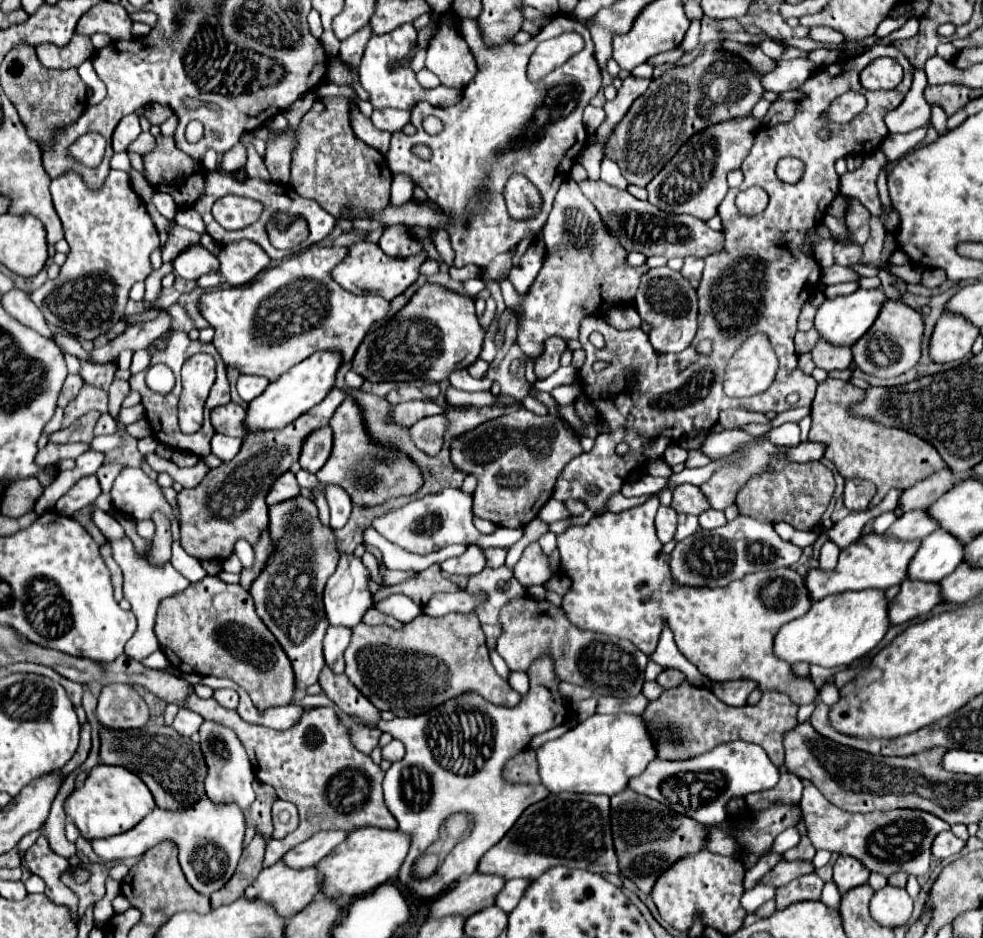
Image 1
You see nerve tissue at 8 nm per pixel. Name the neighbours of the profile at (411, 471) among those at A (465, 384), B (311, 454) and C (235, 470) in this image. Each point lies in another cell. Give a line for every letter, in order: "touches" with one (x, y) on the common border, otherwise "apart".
A: apart
B: touches (331, 449)
C: touches (335, 411)

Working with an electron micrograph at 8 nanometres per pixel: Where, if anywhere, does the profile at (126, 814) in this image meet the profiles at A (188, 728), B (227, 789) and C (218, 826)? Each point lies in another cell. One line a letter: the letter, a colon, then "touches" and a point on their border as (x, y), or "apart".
A: apart
B: apart
C: touches (126, 830)

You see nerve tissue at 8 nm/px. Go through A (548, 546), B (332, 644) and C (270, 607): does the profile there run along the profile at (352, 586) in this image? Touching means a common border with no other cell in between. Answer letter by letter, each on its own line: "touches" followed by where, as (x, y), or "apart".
A: apart
B: touches (341, 626)
C: touches (323, 591)

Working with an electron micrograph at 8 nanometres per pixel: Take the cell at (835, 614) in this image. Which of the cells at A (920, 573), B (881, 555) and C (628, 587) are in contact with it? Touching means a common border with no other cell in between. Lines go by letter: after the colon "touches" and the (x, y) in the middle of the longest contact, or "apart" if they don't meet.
A: apart
B: touches (850, 590)
C: touches (777, 633)

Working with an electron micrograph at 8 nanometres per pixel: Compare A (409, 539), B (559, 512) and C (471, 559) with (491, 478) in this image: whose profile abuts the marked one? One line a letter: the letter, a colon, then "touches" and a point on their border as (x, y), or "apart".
A: touches (509, 527)
B: touches (542, 506)
C: apart

